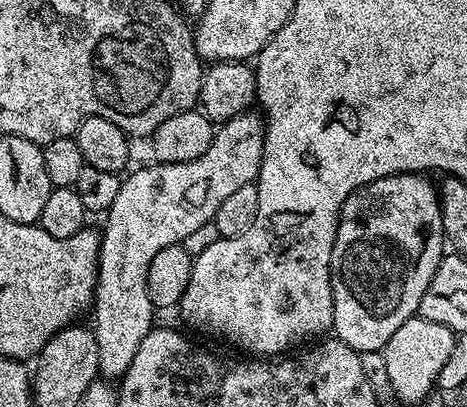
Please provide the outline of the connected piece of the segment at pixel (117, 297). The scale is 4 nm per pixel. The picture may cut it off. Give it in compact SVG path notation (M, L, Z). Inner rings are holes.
M257 111L240 113L224 122L214 132L213 142L199 159L187 163L152 163L137 169L122 180L119 196L107 210L105 233L100 234L101 253L97 256L97 290L93 293L91 328L95 335L95 347L99 347L98 374L105 379L124 377L127 367L131 367L131 359L135 359L135 351L139 351L139 343L147 339L147 335L155 327L153 312L153 294L151 292L150 273L155 255L163 251L163 247L181 245L203 223L212 221L219 211L219 203L228 199L238 187L252 185L257 180L257 172L263 159L263 143L265 142L265 123L262 114Z

